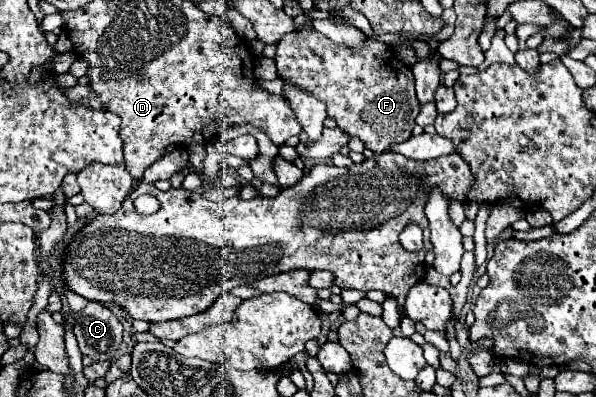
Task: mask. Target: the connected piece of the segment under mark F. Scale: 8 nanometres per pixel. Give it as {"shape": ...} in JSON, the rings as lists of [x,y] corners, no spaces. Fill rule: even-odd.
{"shape":[[[301,29],[301,31],[287,33],[279,41],[275,63],[277,63],[279,77],[285,83],[295,83],[295,87],[301,87],[303,91],[321,99],[327,107],[327,117],[335,119],[337,125],[345,129],[347,133],[357,135],[365,143],[365,147],[369,147],[371,151],[383,153],[389,149],[391,143],[401,143],[411,137],[415,117],[419,115],[415,83],[413,83],[411,67],[405,65],[401,59],[397,59],[393,49],[389,51],[389,45],[379,43],[369,37],[361,51],[351,51],[347,47],[335,45],[331,39],[323,37],[315,29]]]}

